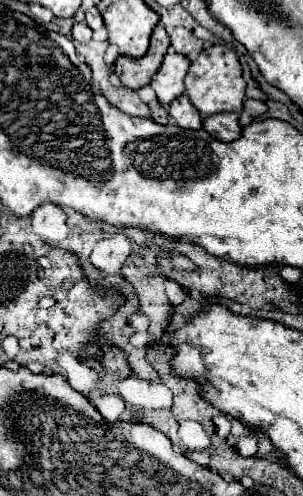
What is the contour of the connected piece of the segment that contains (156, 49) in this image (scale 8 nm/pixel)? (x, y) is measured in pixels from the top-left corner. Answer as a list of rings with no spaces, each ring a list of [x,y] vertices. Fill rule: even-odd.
[[[157,25],[153,29],[153,35],[151,35],[149,51],[139,59],[119,55],[117,61],[113,63],[113,73],[119,77],[119,81],[125,87],[141,89],[141,87],[149,85],[153,75],[159,71],[163,55],[167,53],[167,49],[169,49],[169,37],[167,37],[163,25]]]

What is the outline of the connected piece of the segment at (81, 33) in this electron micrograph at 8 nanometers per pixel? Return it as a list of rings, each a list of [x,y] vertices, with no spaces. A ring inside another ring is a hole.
[[[77,23],[77,25],[73,25],[73,33],[71,35],[73,35],[75,41],[87,43],[91,39],[91,29],[89,29],[87,23]]]

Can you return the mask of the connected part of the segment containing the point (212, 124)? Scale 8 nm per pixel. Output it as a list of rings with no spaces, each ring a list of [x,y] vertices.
[[[215,113],[203,119],[203,127],[219,141],[235,141],[241,137],[241,125],[237,113]]]

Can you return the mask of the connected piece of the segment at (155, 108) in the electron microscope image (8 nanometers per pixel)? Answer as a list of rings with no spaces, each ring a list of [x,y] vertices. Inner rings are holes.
[[[151,101],[149,103],[149,109],[151,109],[151,119],[153,121],[157,121],[161,125],[167,125],[169,123],[169,113],[167,113],[167,109],[159,101]]]

